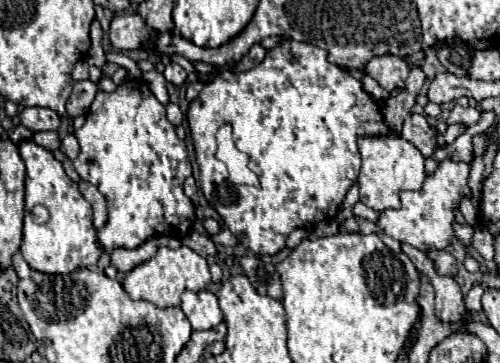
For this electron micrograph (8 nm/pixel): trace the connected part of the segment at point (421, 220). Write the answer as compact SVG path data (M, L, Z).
M445 158L439 162L439 168L427 176L423 182L423 188L417 192L401 192L401 210L385 210L381 212L381 218L377 220L377 226L385 230L391 238L399 242L407 242L419 250L443 250L451 244L455 238L455 212L459 210L461 196L471 198L471 188L467 186L471 172L471 164L467 162L455 162Z

